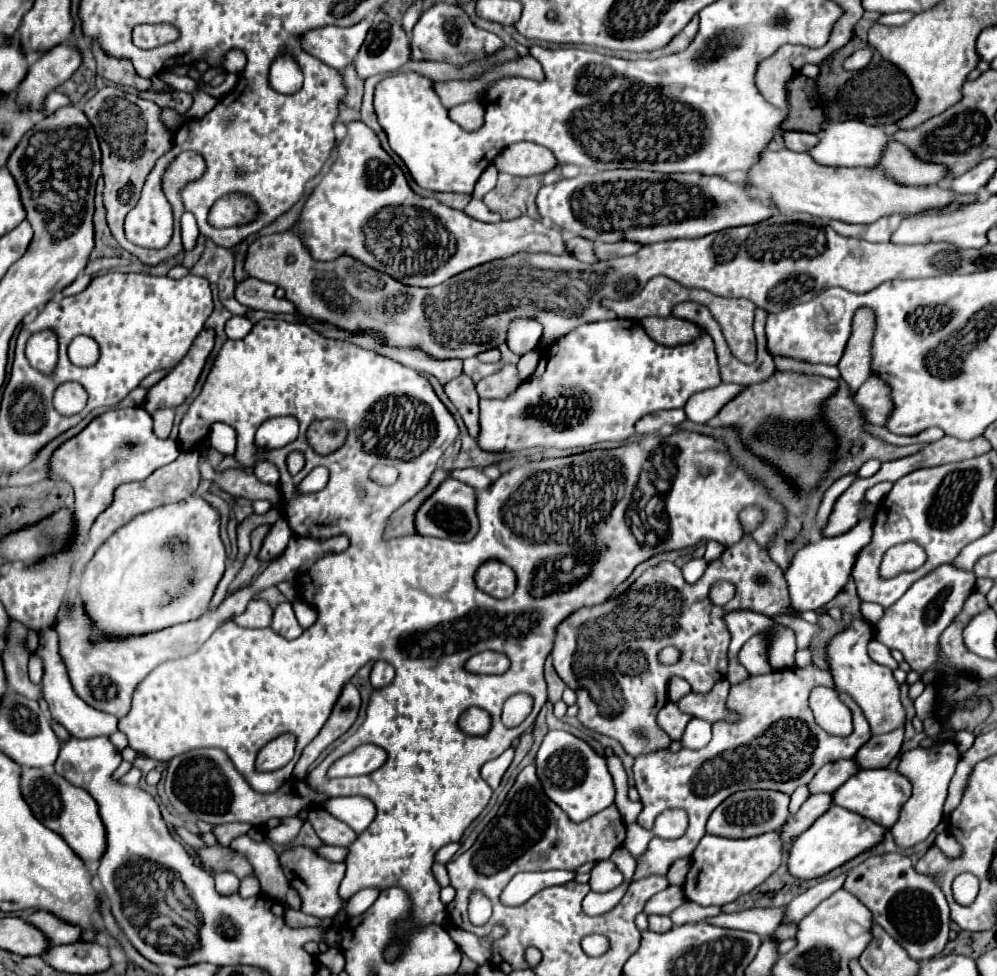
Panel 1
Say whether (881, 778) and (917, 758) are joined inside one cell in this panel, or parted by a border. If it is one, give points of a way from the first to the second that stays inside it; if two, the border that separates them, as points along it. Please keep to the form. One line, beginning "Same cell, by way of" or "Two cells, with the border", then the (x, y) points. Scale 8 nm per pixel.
Two cells, with the border (891, 828), (898, 820), (902, 805), (912, 796), (913, 791), (910, 778), (902, 775), (897, 770)

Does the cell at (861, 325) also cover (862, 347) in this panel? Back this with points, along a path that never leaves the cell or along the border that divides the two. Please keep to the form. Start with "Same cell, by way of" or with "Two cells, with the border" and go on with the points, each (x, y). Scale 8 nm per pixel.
Same cell, by way of (861, 336)

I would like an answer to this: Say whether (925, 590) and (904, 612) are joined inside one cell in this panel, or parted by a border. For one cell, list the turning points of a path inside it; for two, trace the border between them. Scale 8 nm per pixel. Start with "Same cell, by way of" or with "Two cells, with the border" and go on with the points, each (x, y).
Same cell, by way of (906, 603)

